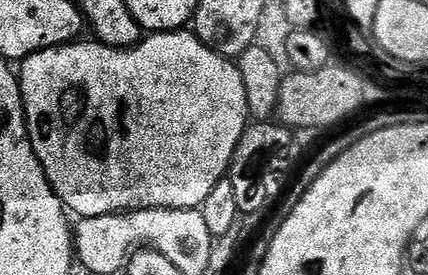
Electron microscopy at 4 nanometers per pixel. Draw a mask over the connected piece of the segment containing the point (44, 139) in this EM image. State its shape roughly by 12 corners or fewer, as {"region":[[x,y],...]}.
{"region":[[195,31],[19,61],[76,218],[200,208],[250,123]]}

